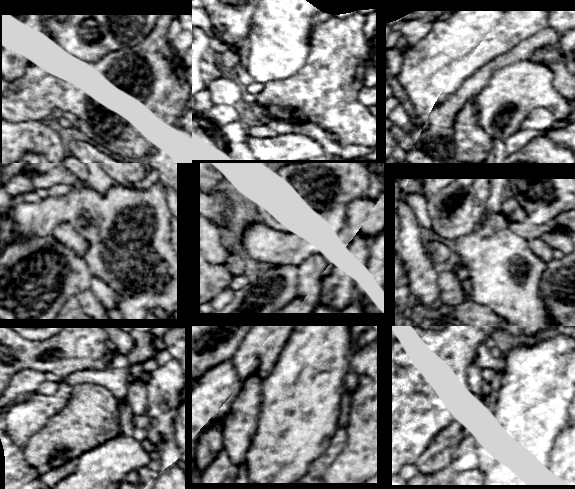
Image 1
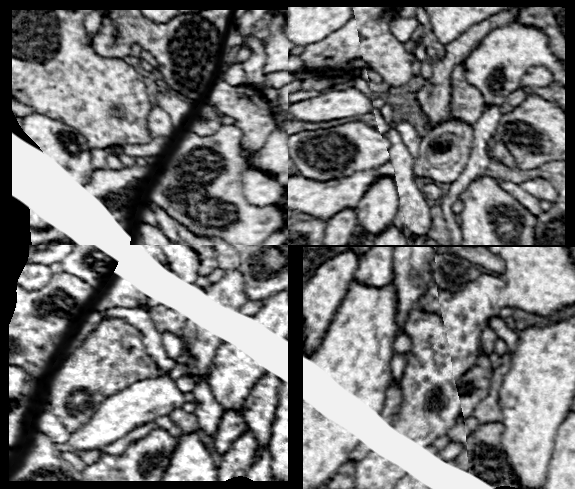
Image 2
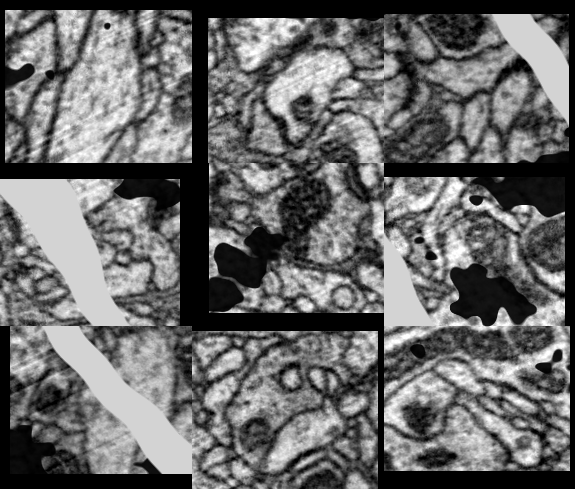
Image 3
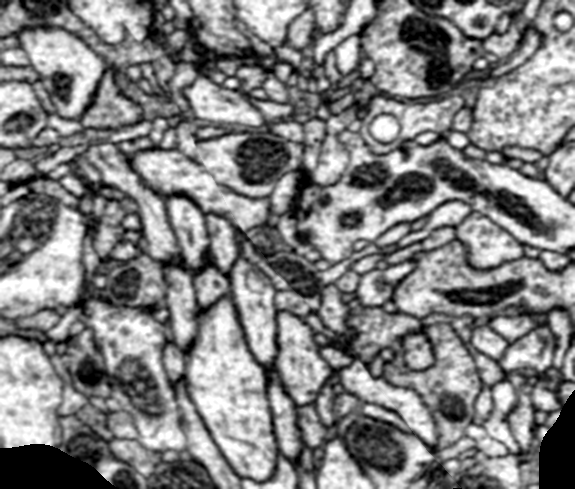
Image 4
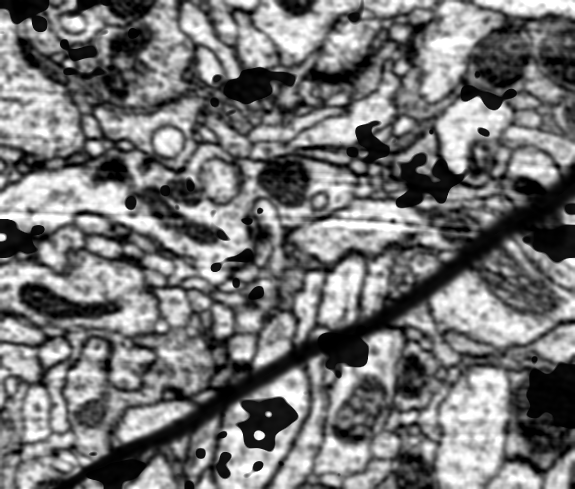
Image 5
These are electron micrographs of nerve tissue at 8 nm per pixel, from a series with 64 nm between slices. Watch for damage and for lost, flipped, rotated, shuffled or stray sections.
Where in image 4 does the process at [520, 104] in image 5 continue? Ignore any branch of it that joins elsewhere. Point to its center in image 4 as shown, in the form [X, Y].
[5, 44]

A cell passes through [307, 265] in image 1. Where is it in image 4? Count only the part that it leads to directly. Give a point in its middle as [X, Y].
[223, 250]

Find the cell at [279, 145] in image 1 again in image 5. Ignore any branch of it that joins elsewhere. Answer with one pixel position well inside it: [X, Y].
[366, 116]

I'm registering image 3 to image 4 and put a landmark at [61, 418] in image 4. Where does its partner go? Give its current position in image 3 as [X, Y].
[77, 435]

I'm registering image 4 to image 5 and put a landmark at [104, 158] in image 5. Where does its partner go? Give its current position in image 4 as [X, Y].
[445, 149]

